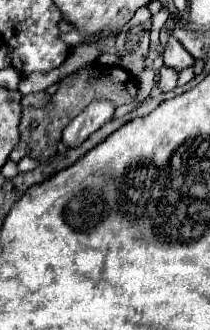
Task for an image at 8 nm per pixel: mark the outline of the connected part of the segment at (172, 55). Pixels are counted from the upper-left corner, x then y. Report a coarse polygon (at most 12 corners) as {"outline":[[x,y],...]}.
{"outline":[[168,37],[162,59],[178,71],[194,65],[194,57],[176,37]]}

